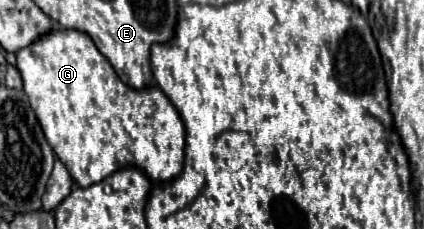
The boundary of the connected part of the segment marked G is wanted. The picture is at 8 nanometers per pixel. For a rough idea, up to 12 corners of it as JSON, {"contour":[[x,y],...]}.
{"contour":[[86,32],[16,52],[24,94],[78,186],[182,172],[186,130]]}

